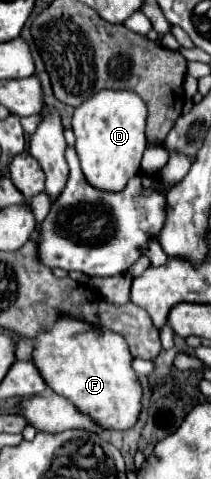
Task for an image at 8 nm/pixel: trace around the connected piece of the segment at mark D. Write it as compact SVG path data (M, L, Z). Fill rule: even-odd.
M99 91L97 95L89 97L87 103L81 103L81 107L75 109L73 113L73 131L77 137L75 149L81 161L83 175L93 187L105 191L121 191L127 185L127 181L139 173L141 155L147 145L145 119L147 119L147 105L135 91Z

